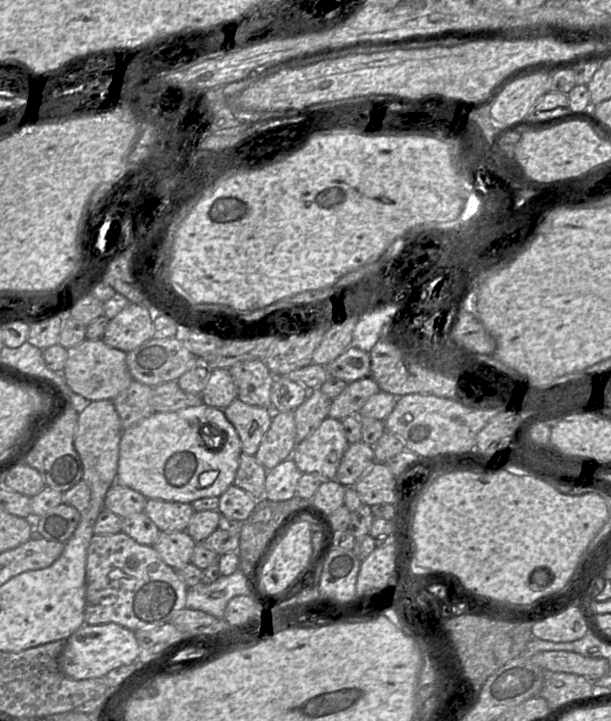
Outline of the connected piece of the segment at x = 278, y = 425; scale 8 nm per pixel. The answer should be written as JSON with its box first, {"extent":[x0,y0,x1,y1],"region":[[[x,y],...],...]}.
{"extent":[254,411,296,471],"region":[[[294,411],[273,413],[271,425],[254,456],[268,471],[289,459],[296,446]]]}

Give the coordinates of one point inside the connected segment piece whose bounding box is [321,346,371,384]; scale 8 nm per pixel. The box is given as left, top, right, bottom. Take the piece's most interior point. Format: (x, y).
(354, 364)

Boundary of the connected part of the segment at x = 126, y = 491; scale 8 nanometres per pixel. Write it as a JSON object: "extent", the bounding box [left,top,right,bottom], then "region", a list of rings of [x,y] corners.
{"extent":[104,483,146,518],"region":[[[114,483],[104,498],[104,508],[120,518],[144,512],[146,498],[139,492]]]}

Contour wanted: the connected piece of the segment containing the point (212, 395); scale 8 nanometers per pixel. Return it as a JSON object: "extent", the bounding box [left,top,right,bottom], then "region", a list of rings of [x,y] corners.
{"extent":[201,369,237,409],"region":[[[210,369],[201,393],[202,402],[211,407],[225,409],[236,398],[237,388],[229,369]]]}

